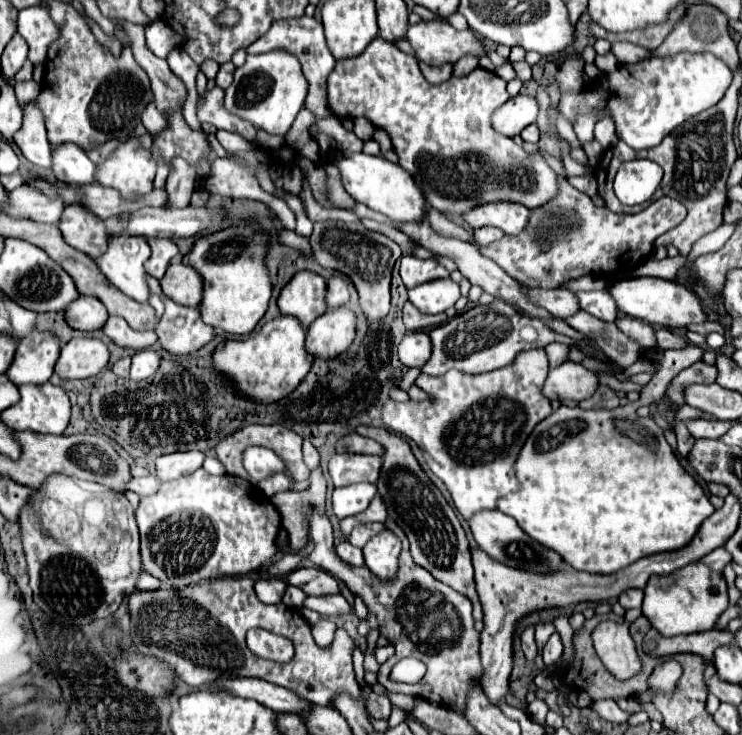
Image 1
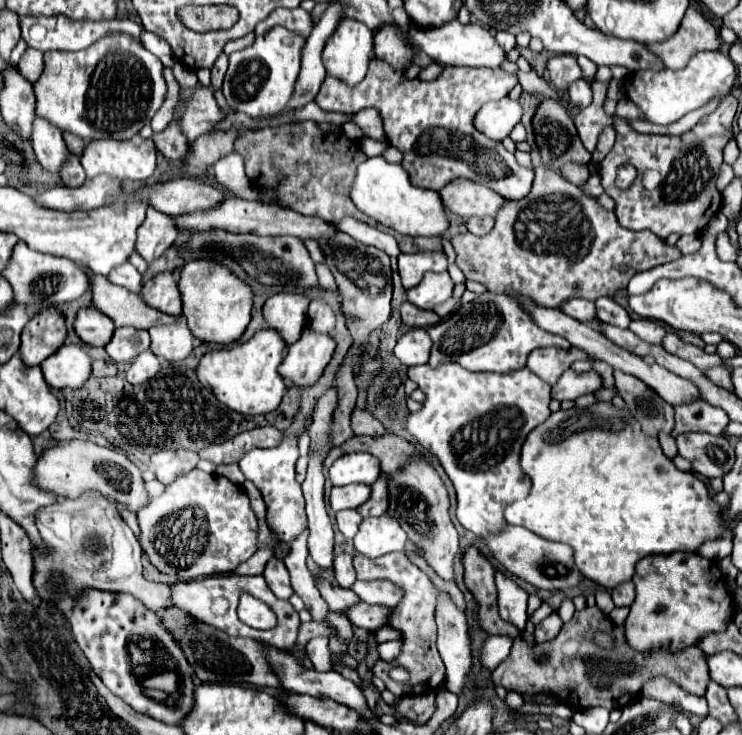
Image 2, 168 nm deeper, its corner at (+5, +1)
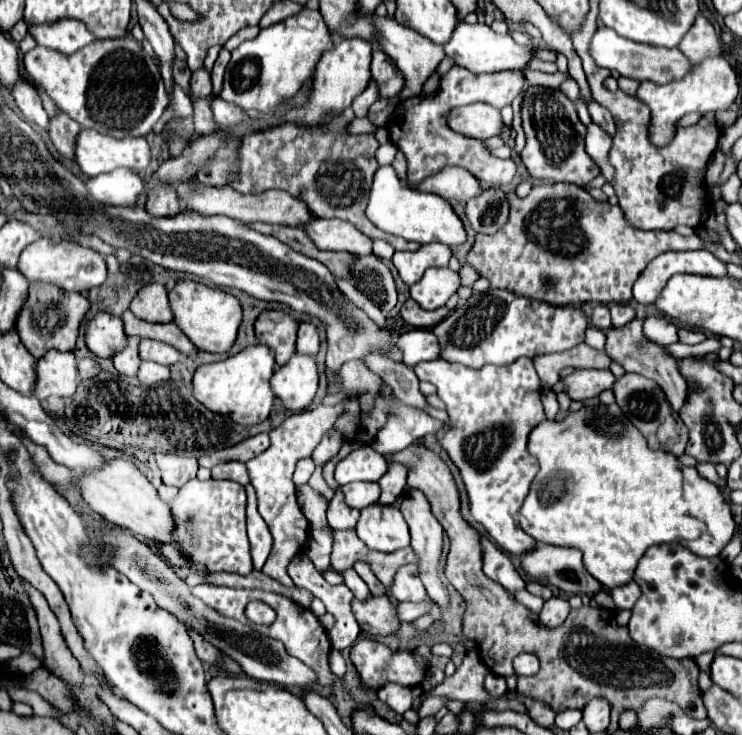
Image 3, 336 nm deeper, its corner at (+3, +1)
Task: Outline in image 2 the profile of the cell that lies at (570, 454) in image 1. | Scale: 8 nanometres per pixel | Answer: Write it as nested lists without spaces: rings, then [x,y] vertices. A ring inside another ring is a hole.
[[[598,402],[592,410],[570,408],[550,414],[544,424],[528,434],[520,466],[532,480],[532,488],[524,500],[516,500],[504,510],[506,522],[572,546],[580,574],[606,588],[632,580],[634,564],[644,556],[678,550],[696,552],[704,540],[724,532],[720,506],[710,498],[706,484],[694,472],[678,470],[662,452],[656,436],[648,436],[632,414],[608,402]]]

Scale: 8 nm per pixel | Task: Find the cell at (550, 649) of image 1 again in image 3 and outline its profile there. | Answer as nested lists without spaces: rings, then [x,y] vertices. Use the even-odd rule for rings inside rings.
[[[552,596],[550,600],[544,602],[544,608],[540,612],[540,620],[542,620],[542,624],[556,628],[558,624],[562,624],[562,620],[566,620],[568,612],[570,612],[568,600],[562,600],[562,598]]]

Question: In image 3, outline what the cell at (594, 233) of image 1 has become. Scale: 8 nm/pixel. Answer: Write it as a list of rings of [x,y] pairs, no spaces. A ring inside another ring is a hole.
[[[538,184],[538,186],[532,186],[530,194],[520,200],[516,194],[508,194],[508,200],[510,200],[510,220],[506,226],[502,226],[502,230],[498,230],[494,236],[476,236],[476,242],[468,254],[468,264],[472,264],[480,276],[488,278],[490,284],[494,288],[506,288],[506,290],[512,290],[516,294],[522,294],[522,296],[530,296],[530,298],[536,298],[536,300],[544,300],[544,302],[550,302],[550,304],[556,304],[556,306],[568,306],[568,304],[584,304],[584,302],[600,302],[600,304],[612,304],[612,302],[628,302],[632,300],[632,286],[636,282],[636,278],[642,274],[642,270],[646,268],[646,264],[650,260],[654,260],[656,256],[660,256],[662,252],[666,250],[700,250],[704,248],[704,242],[698,238],[698,236],[680,236],[676,234],[674,230],[670,232],[664,232],[664,230],[640,230],[640,228],[634,228],[620,206],[612,206],[608,202],[596,202],[584,188],[580,186],[574,186],[574,184]]]

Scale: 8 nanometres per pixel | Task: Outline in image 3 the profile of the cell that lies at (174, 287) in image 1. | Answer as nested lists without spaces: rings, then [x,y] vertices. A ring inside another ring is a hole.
[[[148,284],[130,302],[130,312],[146,322],[172,322],[174,314],[168,304],[168,294],[162,284]]]

